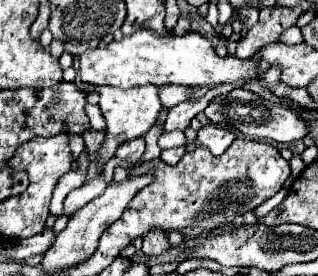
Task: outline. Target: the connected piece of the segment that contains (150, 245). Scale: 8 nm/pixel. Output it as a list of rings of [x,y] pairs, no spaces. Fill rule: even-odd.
[[[158,228],[150,230],[142,240],[144,240],[142,252],[148,254],[148,256],[160,256],[162,252],[166,252],[166,250],[170,248],[170,244],[168,244],[168,234],[162,232],[162,230],[158,230]]]

